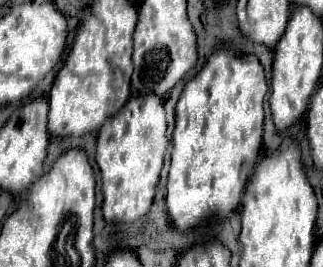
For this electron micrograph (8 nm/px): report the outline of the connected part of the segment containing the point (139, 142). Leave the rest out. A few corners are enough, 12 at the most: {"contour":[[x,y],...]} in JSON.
{"contour":[[130,98],[100,128],[102,214],[136,222],[164,166],[164,104]]}

